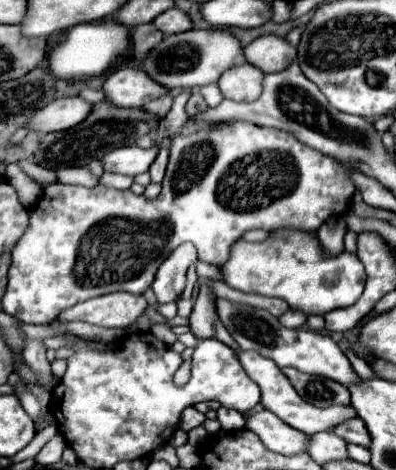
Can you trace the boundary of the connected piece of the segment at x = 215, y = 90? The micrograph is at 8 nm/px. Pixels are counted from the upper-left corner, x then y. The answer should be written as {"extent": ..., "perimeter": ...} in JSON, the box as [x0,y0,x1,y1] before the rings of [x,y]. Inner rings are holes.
{"extent":[199,83,223,106],"perimeter":[[[217,83],[207,85],[205,88],[199,88],[199,92],[205,96],[205,100],[209,102],[209,106],[217,106],[219,100],[223,100],[223,95],[221,94]]]}

